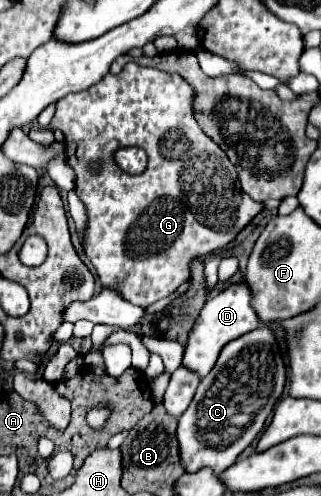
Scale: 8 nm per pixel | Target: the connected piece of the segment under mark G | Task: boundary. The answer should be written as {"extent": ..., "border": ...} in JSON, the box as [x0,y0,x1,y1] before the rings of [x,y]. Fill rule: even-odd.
{"extent":[51,63,265,307],"border":[[[127,63],[119,75],[111,75],[109,73],[109,75],[103,77],[103,81],[91,85],[89,89],[79,91],[79,93],[69,93],[69,95],[65,95],[63,99],[59,99],[55,103],[57,105],[57,111],[55,111],[55,117],[51,119],[51,127],[53,129],[61,129],[63,135],[65,135],[65,155],[67,155],[67,163],[77,173],[75,193],[83,201],[85,211],[87,211],[87,229],[85,229],[85,237],[83,237],[85,255],[89,257],[89,261],[97,269],[97,275],[99,275],[103,287],[115,289],[125,301],[129,301],[133,305],[139,305],[139,307],[149,307],[155,301],[171,295],[181,283],[189,280],[189,275],[191,275],[189,265],[191,265],[193,259],[197,259],[201,255],[209,255],[209,253],[213,253],[213,251],[229,245],[231,241],[235,241],[235,237],[251,223],[251,219],[265,209],[263,203],[257,203],[249,195],[243,195],[243,191],[239,191],[239,187],[235,187],[235,195],[231,195],[231,167],[235,167],[235,165],[227,159],[225,151],[219,145],[215,145],[213,139],[209,139],[201,131],[201,127],[197,125],[197,121],[193,117],[193,101],[195,101],[195,91],[193,91],[193,87],[181,75],[177,75],[177,73],[165,73],[165,71],[159,71],[155,67],[141,67],[137,63]],[[123,147],[141,147],[141,149],[145,149],[149,161],[147,161],[147,169],[141,175],[129,175],[129,173],[121,171],[115,165],[113,153],[117,149],[123,149]],[[89,161],[101,161],[103,163],[103,171],[99,175],[93,175],[89,171],[89,167],[87,167]],[[141,213],[143,213],[143,229],[131,229],[131,225],[139,219]]]}

